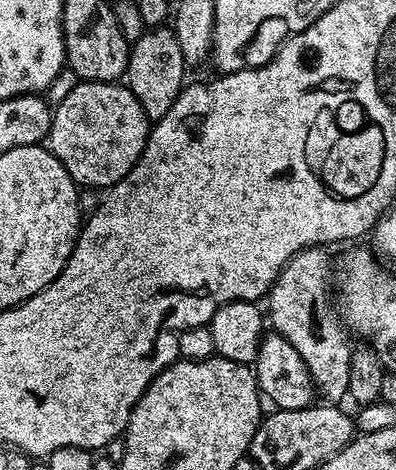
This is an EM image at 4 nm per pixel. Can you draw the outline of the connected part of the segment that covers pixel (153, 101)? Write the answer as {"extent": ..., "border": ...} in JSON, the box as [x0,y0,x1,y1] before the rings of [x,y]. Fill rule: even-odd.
{"extent":[125,27,189,122],"border":[[[151,27],[130,46],[131,54],[127,60],[125,84],[137,95],[137,103],[145,111],[148,122],[159,121],[173,107],[177,95],[183,90],[185,78],[189,72],[186,59],[181,55],[181,43],[171,27]]]}

